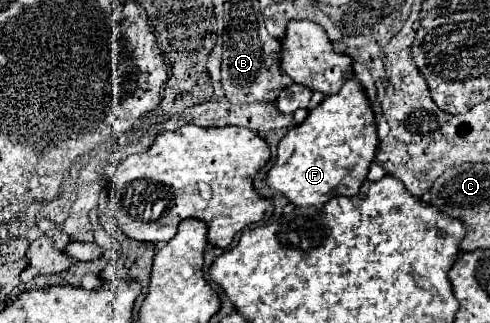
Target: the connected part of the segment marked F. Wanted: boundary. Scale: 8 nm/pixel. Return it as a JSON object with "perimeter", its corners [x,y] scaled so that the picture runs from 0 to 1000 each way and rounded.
{"perimeter":[[[708,248],[692,291],[663,297],[618,384],[598,390],[565,452],[565,495],[537,570],[602,638],[659,644],[680,607],[720,607],[753,533],[773,446],[765,359],[733,248]]]}

